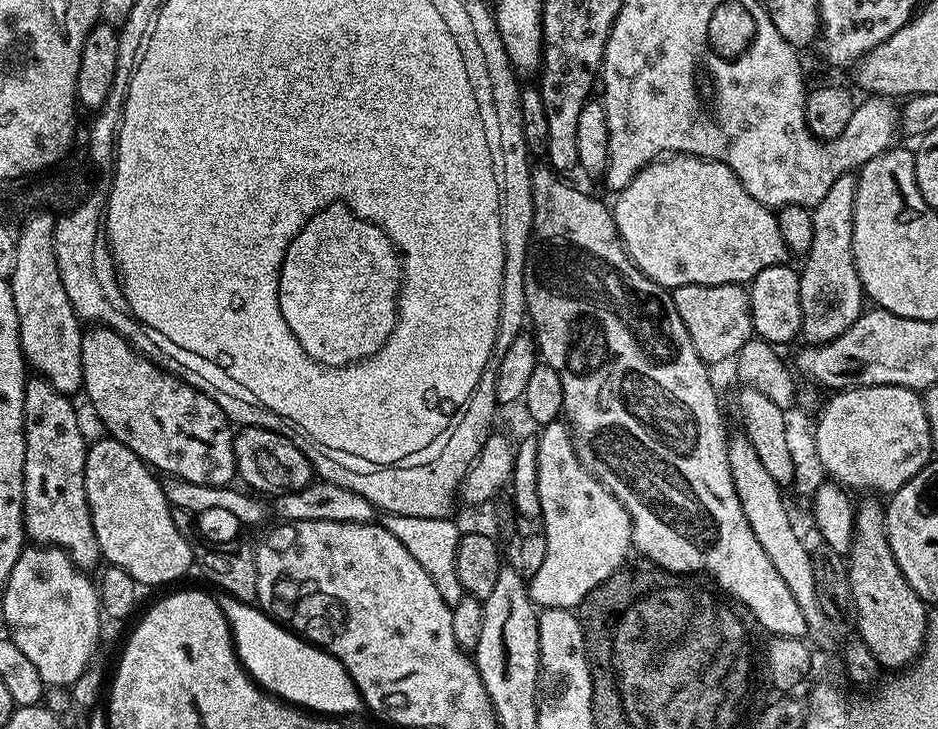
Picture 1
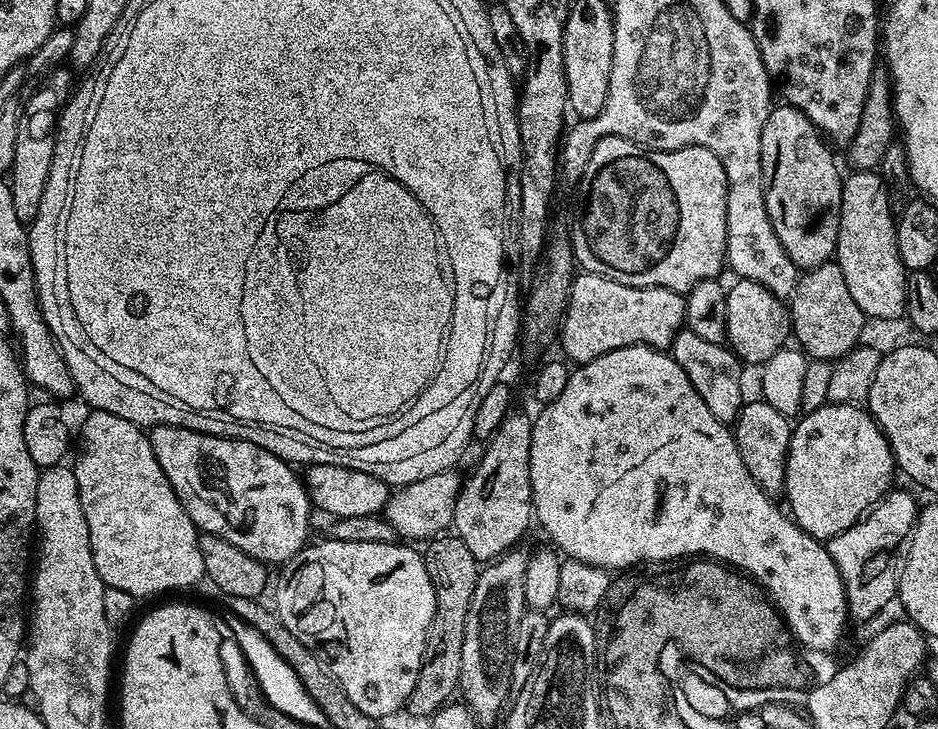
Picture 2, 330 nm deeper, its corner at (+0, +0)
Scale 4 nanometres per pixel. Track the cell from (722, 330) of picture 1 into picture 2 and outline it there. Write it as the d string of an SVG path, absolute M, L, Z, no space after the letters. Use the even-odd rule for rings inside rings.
M581 271L570 286L568 305L558 329L558 345L567 359L579 366L622 346L645 344L648 348L671 349L674 338L684 327L681 293L665 288L626 286L605 276Z

